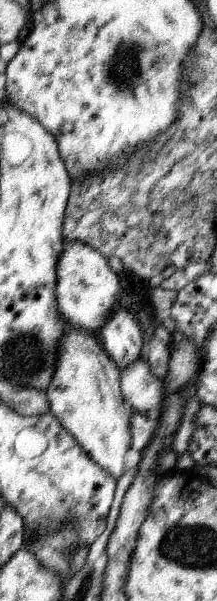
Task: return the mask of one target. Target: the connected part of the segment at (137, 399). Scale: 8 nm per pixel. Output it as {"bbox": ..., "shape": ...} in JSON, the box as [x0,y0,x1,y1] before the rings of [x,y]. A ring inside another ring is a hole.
{"bbox":[121,356,163,416],"shape":[[[140,356],[131,364],[125,365],[121,370],[121,391],[124,403],[132,411],[150,416],[157,416],[161,410],[163,400],[163,380],[159,380],[151,371],[145,356]]]}

